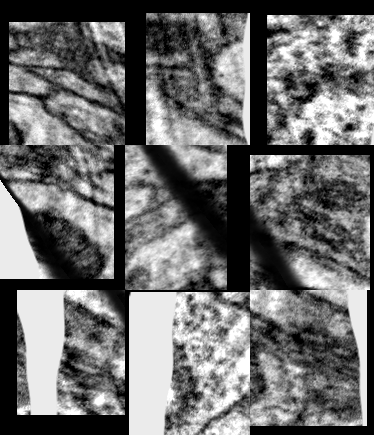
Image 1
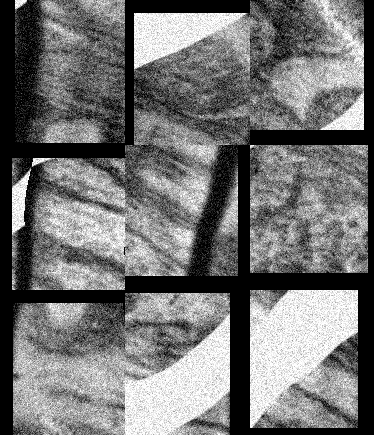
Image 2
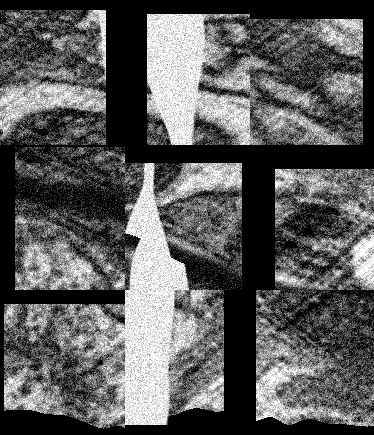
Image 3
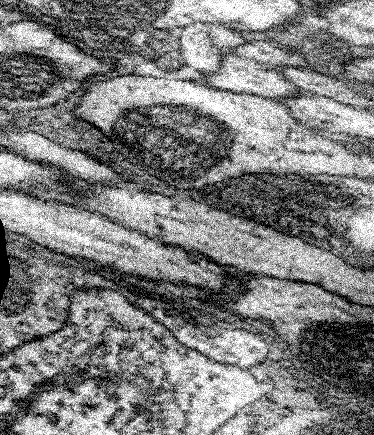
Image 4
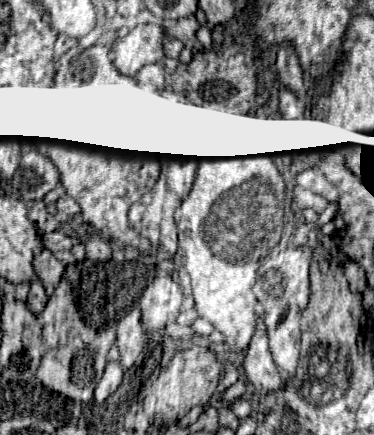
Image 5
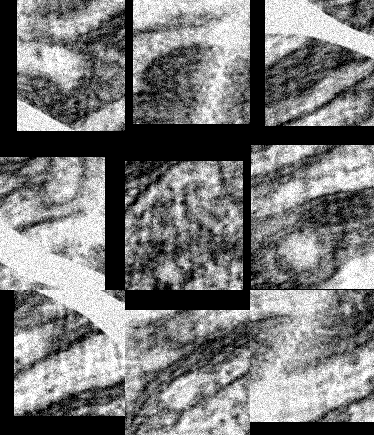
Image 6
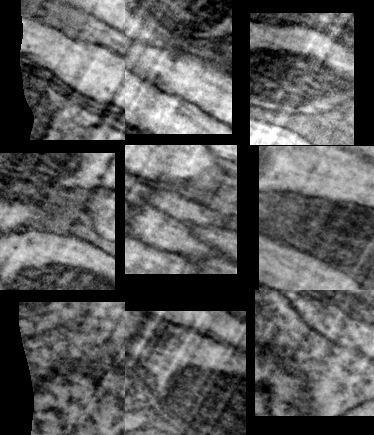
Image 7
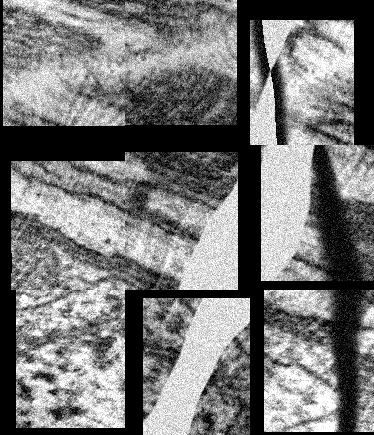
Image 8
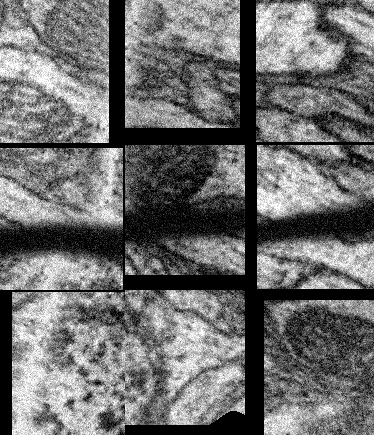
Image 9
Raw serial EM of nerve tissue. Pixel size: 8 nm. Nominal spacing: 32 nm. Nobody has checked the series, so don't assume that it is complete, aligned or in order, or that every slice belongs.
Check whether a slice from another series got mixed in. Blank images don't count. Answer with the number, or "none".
5

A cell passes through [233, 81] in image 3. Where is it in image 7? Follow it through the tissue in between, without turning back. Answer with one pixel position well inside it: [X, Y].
[147, 223]

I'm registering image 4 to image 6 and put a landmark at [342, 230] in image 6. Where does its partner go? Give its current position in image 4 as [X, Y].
[329, 217]

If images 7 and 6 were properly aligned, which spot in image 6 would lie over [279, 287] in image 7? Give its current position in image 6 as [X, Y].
[150, 317]

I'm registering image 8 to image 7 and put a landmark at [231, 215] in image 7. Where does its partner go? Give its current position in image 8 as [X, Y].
[341, 104]

